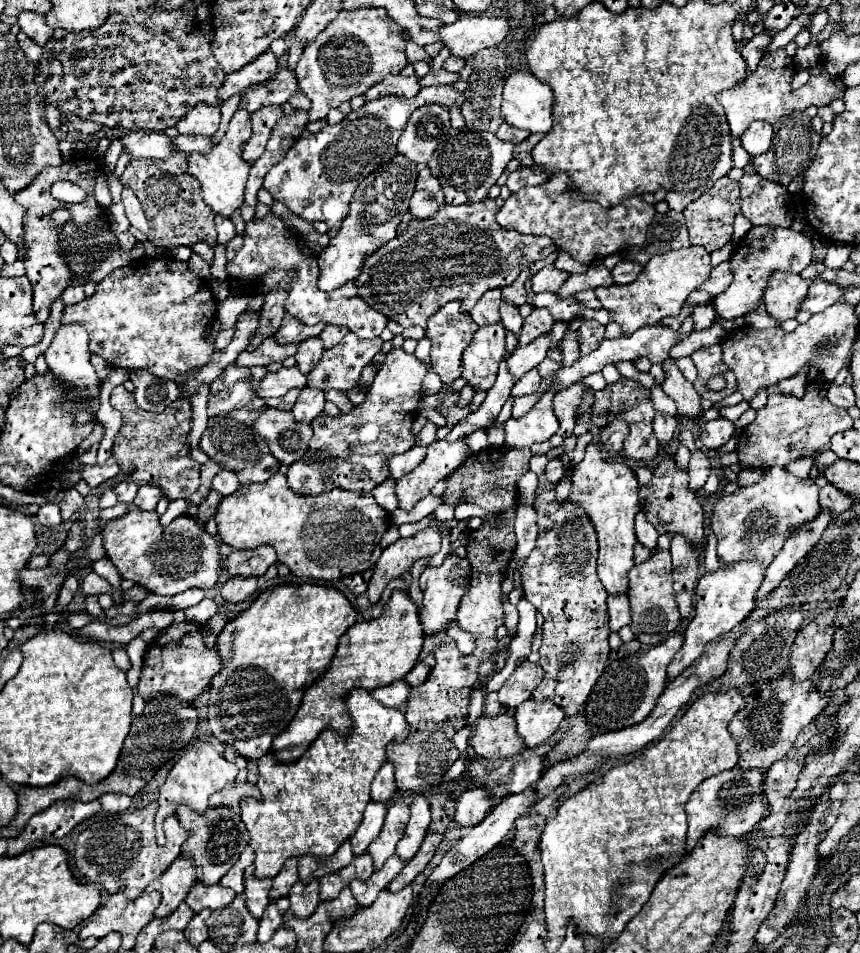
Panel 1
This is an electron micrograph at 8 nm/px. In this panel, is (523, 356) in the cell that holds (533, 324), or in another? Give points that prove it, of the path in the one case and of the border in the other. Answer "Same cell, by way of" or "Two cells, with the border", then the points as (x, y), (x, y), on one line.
Two cells, with the border (519, 346), (529, 345), (530, 343), (532, 343), (532, 341), (535, 341), (537, 338), (540, 338), (542, 335), (548, 333)

